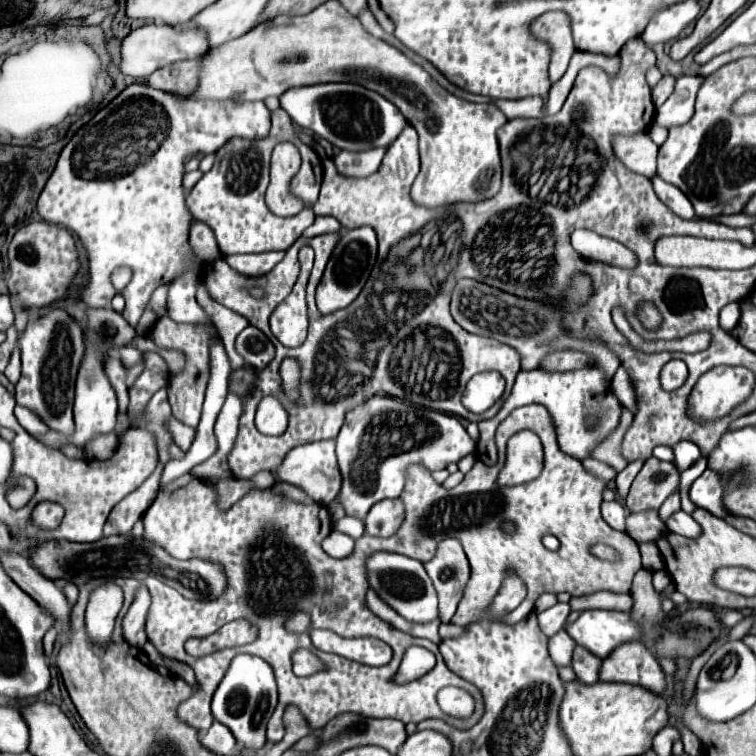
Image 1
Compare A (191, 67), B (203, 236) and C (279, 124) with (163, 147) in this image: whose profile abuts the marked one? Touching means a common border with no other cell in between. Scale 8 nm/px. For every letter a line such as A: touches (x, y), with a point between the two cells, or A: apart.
A: touches (166, 91)
B: touches (189, 236)
C: touches (248, 139)

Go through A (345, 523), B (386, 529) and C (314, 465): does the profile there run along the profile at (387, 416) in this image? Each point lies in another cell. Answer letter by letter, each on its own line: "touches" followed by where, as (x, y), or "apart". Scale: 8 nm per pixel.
A: touches (354, 516)
B: touches (379, 501)
C: touches (339, 469)

